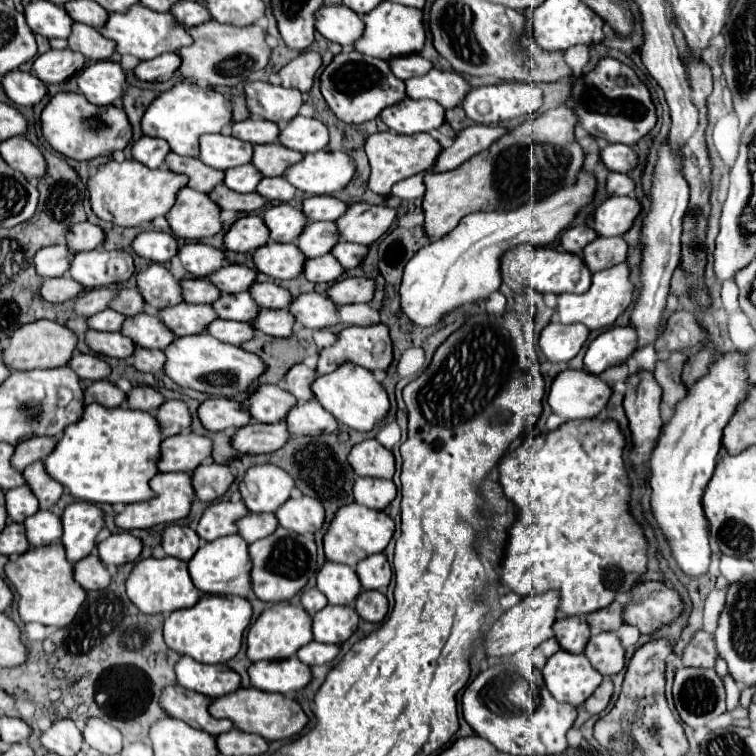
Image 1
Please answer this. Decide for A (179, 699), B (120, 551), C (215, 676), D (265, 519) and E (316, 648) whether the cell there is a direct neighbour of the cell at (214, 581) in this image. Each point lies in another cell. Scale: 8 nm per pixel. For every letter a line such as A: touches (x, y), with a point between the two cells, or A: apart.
A: apart
B: apart
C: apart
D: touches (242, 538)
E: apart

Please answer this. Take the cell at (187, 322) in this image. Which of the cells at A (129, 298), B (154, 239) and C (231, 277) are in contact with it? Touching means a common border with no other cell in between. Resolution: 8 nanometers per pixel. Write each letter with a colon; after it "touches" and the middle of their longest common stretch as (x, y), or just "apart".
A: apart
B: apart
C: apart

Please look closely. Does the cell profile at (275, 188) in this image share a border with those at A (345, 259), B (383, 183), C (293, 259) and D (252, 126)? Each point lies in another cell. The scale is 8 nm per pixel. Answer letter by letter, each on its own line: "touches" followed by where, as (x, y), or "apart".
A: apart
B: apart
C: apart
D: apart

